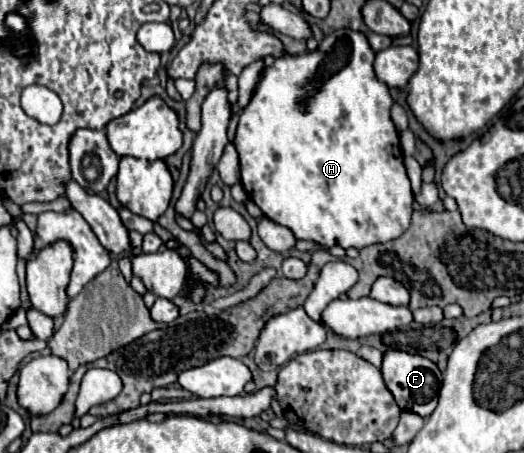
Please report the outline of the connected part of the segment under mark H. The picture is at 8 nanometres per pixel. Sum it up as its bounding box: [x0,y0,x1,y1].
[234,29,414,249]

